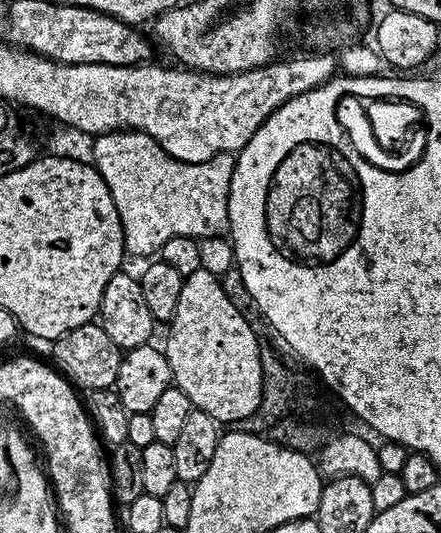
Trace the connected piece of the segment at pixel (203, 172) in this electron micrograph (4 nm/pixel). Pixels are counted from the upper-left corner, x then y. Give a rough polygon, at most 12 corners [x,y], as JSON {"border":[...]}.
{"border":[[149,135],[94,139],[126,253],[228,229],[236,155],[169,156]]}

